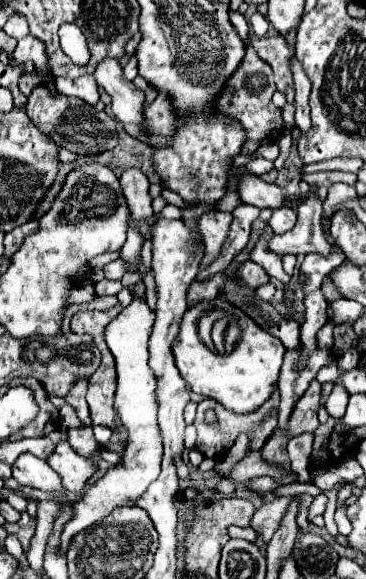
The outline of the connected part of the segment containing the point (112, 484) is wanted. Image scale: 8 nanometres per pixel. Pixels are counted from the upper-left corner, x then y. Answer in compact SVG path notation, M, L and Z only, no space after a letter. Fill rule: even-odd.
M132 295L132 303L104 327L104 337L106 337L110 353L114 355L116 371L118 371L118 389L114 397L114 409L124 431L128 433L128 443L122 451L122 461L110 467L102 479L90 485L80 499L70 501L72 519L66 521L62 527L60 545L58 545L60 555L68 553L72 539L80 531L106 519L116 507L134 507L136 501L148 489L148 485L156 481L160 475L164 443L162 443L162 431L158 425L158 399L156 399L158 379L148 365L148 359L150 359L148 339L150 339L152 325L154 325L154 311L148 307L146 299Z

